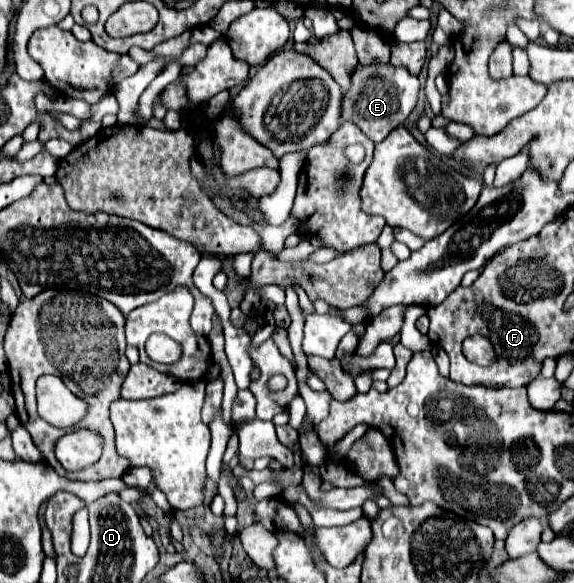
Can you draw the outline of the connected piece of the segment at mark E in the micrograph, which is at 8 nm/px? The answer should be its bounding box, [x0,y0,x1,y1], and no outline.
[343,65,419,143]

